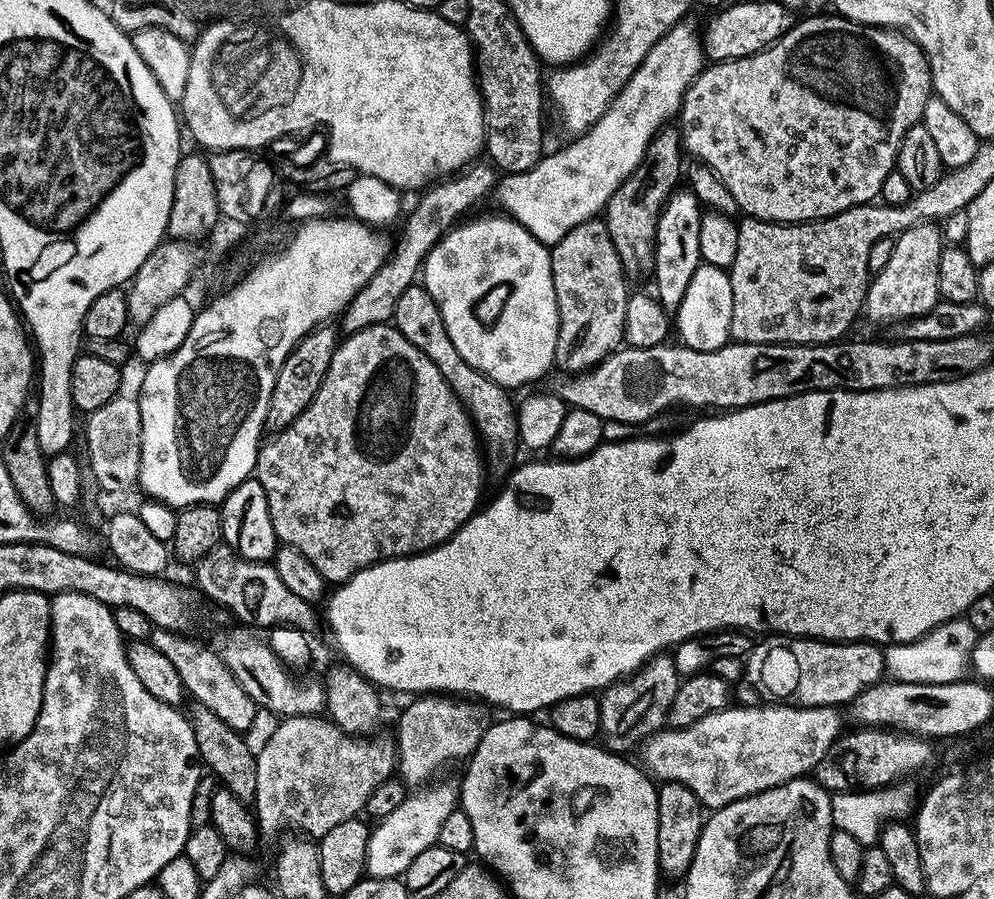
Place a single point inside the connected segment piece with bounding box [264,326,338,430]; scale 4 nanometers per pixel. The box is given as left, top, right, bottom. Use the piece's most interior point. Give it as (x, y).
(297, 380)

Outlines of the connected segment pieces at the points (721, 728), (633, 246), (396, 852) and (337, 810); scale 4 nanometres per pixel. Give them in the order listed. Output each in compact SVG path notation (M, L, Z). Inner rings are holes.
M755 703L749 708L729 706L721 712L711 712L694 722L694 726L669 727L654 733L642 744L643 767L657 781L674 780L690 786L705 809L715 810L747 796L757 796L779 784L807 777L818 762L822 762L822 754L826 754L836 737L841 735L840 716L836 713L839 711L835 707L801 708L798 704Z
M661 130L648 144L644 160L636 167L631 176L627 176L614 190L610 202L603 210L602 219L614 242L614 249L623 264L627 277L638 274L649 275L654 269L655 228L658 226L660 212L669 196L677 189L682 180L682 140L669 130Z
M436 778L417 787L405 798L402 806L394 810L394 814L379 817L377 824L380 825L373 827L368 834L364 863L367 875L378 878L403 877L406 866L410 866L410 862L414 862L414 858L418 858L422 850L437 843L443 822L458 808L460 799L457 781L440 779L444 778Z
M320 714L287 716L278 723L256 754L257 783L252 806L261 835L274 834L288 822L307 837L319 840L331 827L355 819L367 807L370 794L382 782L391 779L397 769L396 744L391 735L346 733Z

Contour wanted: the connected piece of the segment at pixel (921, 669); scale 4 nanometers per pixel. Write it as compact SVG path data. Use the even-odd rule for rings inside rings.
M967 618L947 620L925 636L919 636L910 644L890 644L884 648L884 667L893 680L922 682L923 684L945 684L965 679L972 659L972 650L978 634Z

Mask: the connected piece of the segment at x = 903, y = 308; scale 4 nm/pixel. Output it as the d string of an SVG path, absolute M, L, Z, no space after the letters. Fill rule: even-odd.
M921 221L897 233L894 242L885 268L871 277L868 295L864 297L862 316L872 324L895 325L915 316L924 316L941 299L940 262L944 249L941 229L931 221Z

